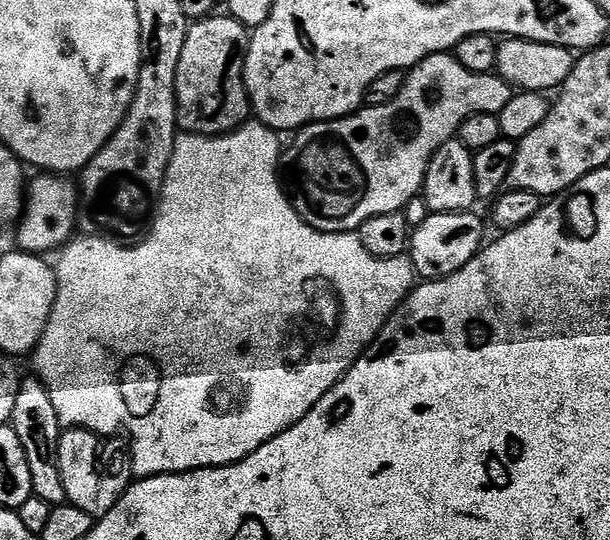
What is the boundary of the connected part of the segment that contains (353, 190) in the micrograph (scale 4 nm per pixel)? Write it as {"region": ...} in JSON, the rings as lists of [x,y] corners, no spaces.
{"region":[[[441,52],[440,54],[425,56],[420,63],[415,64],[413,68],[406,72],[404,90],[400,90],[400,94],[396,94],[396,98],[392,98],[392,102],[375,108],[366,106],[357,112],[350,113],[349,116],[341,116],[338,120],[323,120],[316,124],[308,124],[293,137],[293,139],[295,138],[294,145],[291,148],[289,145],[284,152],[284,180],[288,185],[290,201],[294,204],[294,209],[300,214],[300,218],[304,218],[304,222],[308,222],[308,226],[312,226],[321,232],[357,232],[361,224],[368,222],[368,218],[403,211],[408,201],[423,191],[430,159],[440,150],[442,144],[447,144],[457,137],[458,127],[472,114],[483,112],[484,114],[497,116],[498,113],[504,110],[504,106],[508,106],[508,102],[512,102],[515,94],[515,89],[511,88],[503,76],[499,76],[494,72],[473,72],[468,70],[468,66],[460,66],[457,55]]]}

